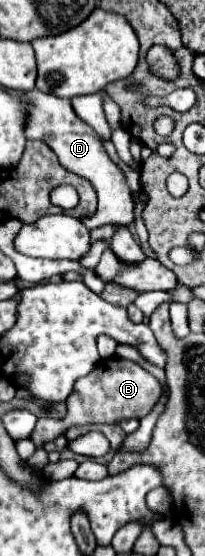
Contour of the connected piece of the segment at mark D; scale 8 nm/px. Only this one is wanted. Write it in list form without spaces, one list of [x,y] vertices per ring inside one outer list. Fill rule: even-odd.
[[[31,90],[25,94],[25,98],[31,102],[31,118],[27,122],[27,138],[31,140],[43,140],[59,158],[61,166],[73,174],[79,174],[87,178],[93,188],[97,190],[97,211],[89,217],[82,219],[82,223],[89,229],[95,229],[103,224],[131,224],[133,222],[133,202],[131,202],[131,190],[127,186],[125,172],[107,156],[101,138],[97,132],[87,126],[81,118],[75,116],[71,102],[67,98],[43,94],[39,90]]]

